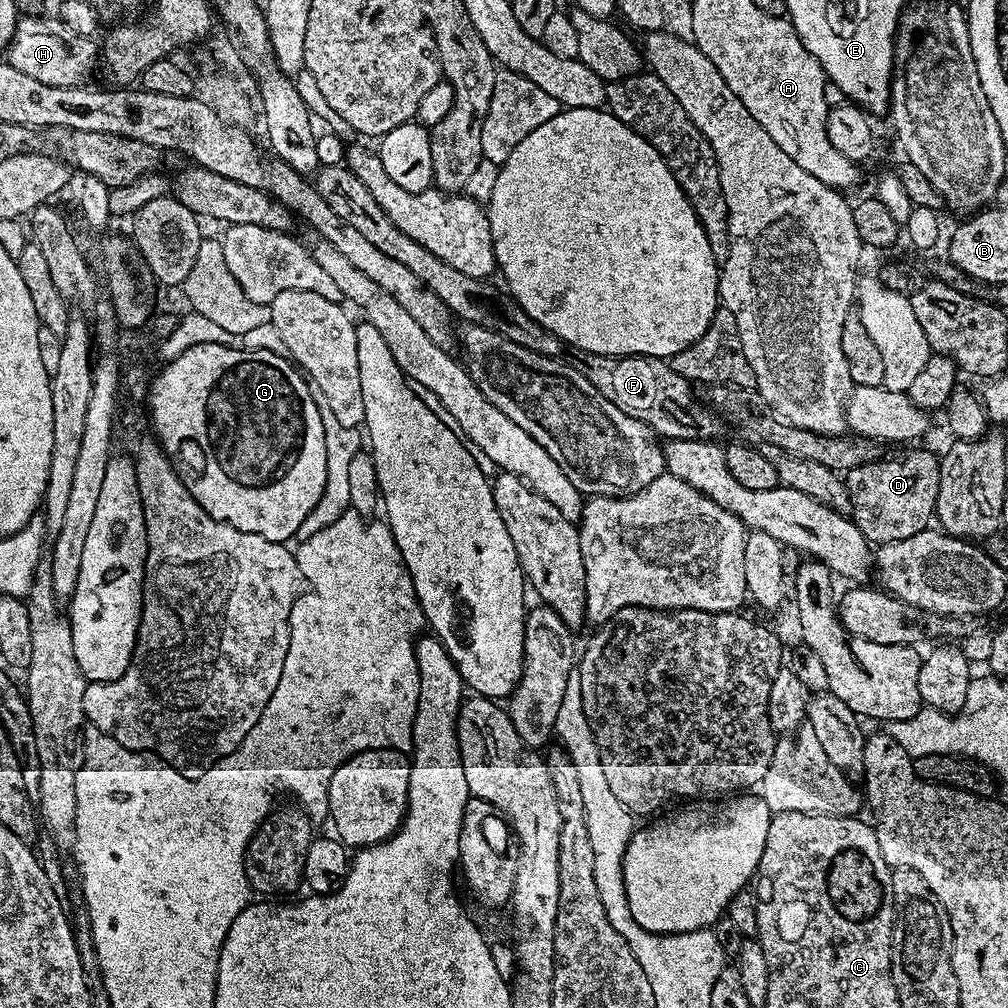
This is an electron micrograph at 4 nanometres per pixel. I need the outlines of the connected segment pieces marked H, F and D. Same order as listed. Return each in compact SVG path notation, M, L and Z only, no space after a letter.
M21 15L16 21L16 29L8 44L6 63L14 70L42 82L46 86L83 85L84 76L98 68L98 44L93 37L82 37L70 30L60 19L44 20L40 16Z
M343 163L321 167L314 176L315 188L330 204L331 210L345 223L354 226L371 243L378 246L382 253L397 262L402 262L414 275L429 287L449 308L457 321L467 324L481 324L506 338L510 342L518 342L518 346L526 346L526 350L534 350L534 354L542 354L546 358L561 360L566 366L578 370L594 390L598 390L622 414L630 414L630 418L638 418L652 429L657 437L670 440L712 440L716 432L717 413L707 403L700 404L694 388L656 388L654 374L648 364L638 362L638 356L607 356L594 354L590 350L582 350L562 338L558 334L550 334L507 291L488 284L487 279L470 278L470 274L462 274L462 270L454 270L442 258L436 258L426 250L426 246L418 246L414 238L402 234L378 202L374 202L370 190L362 186L362 182Z
M916 448L905 460L879 458L869 464L848 470L846 483L848 497L852 500L850 519L858 526L858 530L862 530L864 537L876 546L898 542L902 538L910 538L925 531L933 523L940 485L940 456L928 448Z

